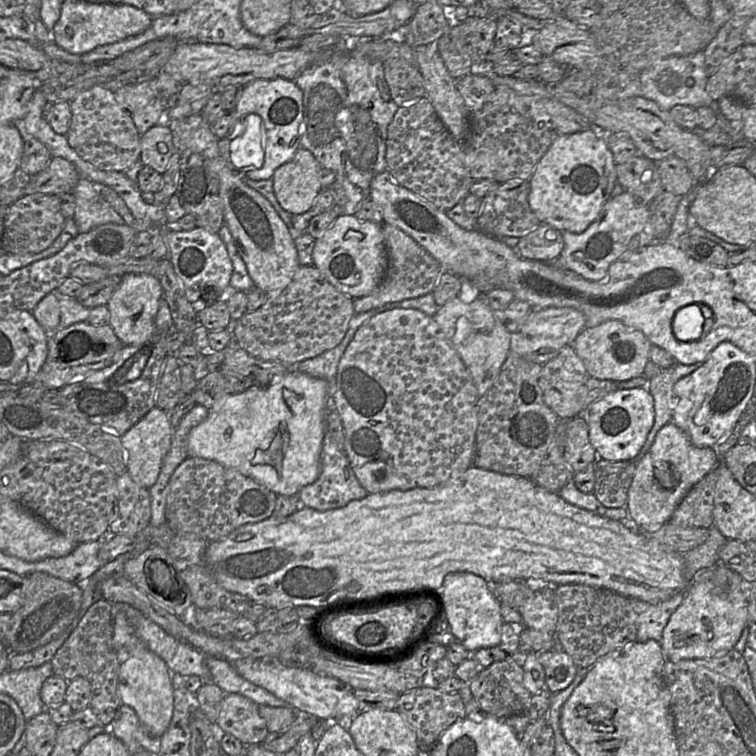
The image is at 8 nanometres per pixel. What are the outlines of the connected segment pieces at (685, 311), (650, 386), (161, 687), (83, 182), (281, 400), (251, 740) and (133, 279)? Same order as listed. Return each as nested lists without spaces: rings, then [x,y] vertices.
[[[689,304],[680,308],[672,322],[675,337],[681,341],[694,341],[703,336],[705,316],[700,304]]]
[[[675,363],[669,368],[662,369],[660,373],[648,379],[647,390],[654,399],[655,420],[647,439],[638,455],[632,459],[637,464],[652,446],[657,432],[672,421],[675,408],[674,385],[682,377],[695,371],[701,363],[681,364]]]
[[[147,647],[129,651],[130,657],[119,669],[118,693],[123,705],[131,707],[141,723],[154,737],[167,730],[173,715],[174,699],[171,671],[165,661]]]
[[[80,177],[71,192],[76,201],[72,218],[77,225],[78,233],[88,232],[106,223],[125,224],[123,218],[103,198],[97,185],[91,180]]]
[[[293,368],[264,386],[264,394],[255,394],[255,384],[252,384],[241,392],[240,399],[236,399],[236,393],[220,398],[209,409],[208,417],[191,429],[188,435],[189,456],[213,460],[237,470],[277,495],[297,496],[303,487],[315,482],[320,475],[329,406],[328,382]]]
[[[238,693],[225,694],[216,724],[220,732],[232,734],[244,745],[261,744],[269,734],[266,721],[259,713],[259,705]]]
[[[127,273],[107,303],[110,312],[109,325],[124,345],[138,345],[149,340],[155,332],[155,318],[163,298],[160,280],[143,273]]]

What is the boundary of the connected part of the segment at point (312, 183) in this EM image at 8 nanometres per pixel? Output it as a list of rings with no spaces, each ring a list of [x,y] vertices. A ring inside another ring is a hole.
[[[299,147],[291,160],[274,171],[271,177],[273,191],[285,211],[294,215],[312,208],[322,190],[320,168],[313,154]]]

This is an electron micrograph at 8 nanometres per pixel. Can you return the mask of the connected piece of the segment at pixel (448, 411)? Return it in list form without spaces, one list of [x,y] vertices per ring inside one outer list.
[[[395,308],[376,314],[355,332],[346,347],[338,367],[334,387],[331,388],[331,406],[339,414],[345,431],[345,454],[364,489],[369,494],[390,490],[411,490],[434,487],[446,482],[453,473],[473,465],[478,427],[478,393],[473,379],[457,351],[447,341],[432,316],[412,308]]]

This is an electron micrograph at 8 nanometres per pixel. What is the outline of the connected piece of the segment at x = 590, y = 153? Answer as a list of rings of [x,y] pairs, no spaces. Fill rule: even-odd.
[[[591,127],[574,134],[559,136],[540,159],[529,182],[529,205],[541,223],[550,224],[560,231],[582,233],[611,199],[611,193],[618,182],[616,163],[607,145],[606,135]]]

